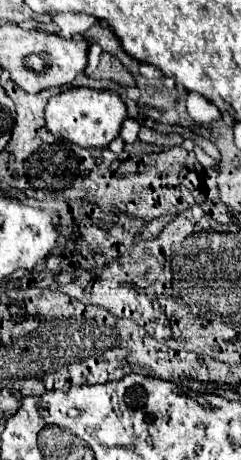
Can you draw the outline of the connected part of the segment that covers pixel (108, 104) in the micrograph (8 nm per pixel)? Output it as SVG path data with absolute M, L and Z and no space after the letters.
M70 88L48 100L44 116L50 134L78 144L80 148L104 148L120 134L120 124L126 118L126 106L116 92Z

